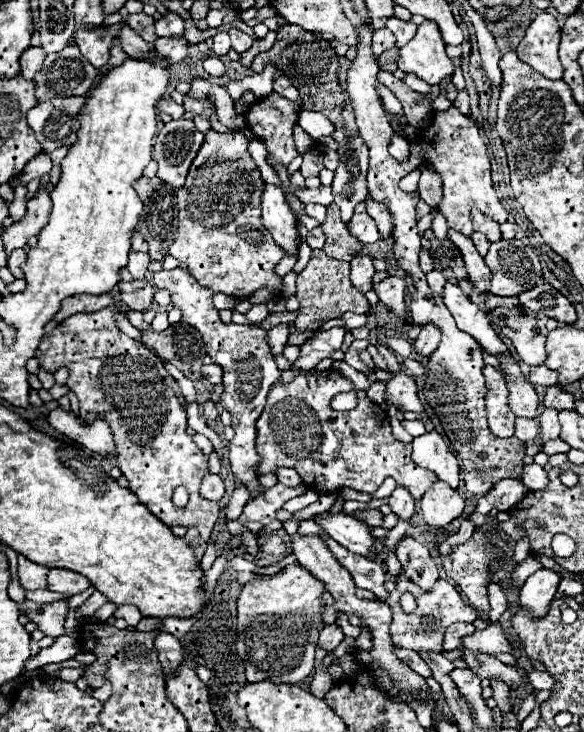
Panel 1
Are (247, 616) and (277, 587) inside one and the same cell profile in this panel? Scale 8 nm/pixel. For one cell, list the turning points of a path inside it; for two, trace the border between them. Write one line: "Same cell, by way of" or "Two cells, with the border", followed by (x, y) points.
Same cell, by way of (268, 607)

